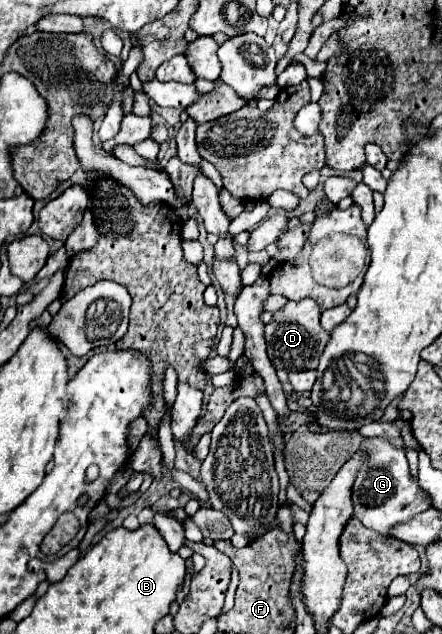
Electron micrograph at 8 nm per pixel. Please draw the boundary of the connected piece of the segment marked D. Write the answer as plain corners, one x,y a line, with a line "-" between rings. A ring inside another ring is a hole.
303,298
299,302
287,302
279,312
275,312
275,320
265,326
267,354
275,368
283,368
287,372
317,368
319,358
329,342
329,334
321,328
319,318
321,308
311,298

